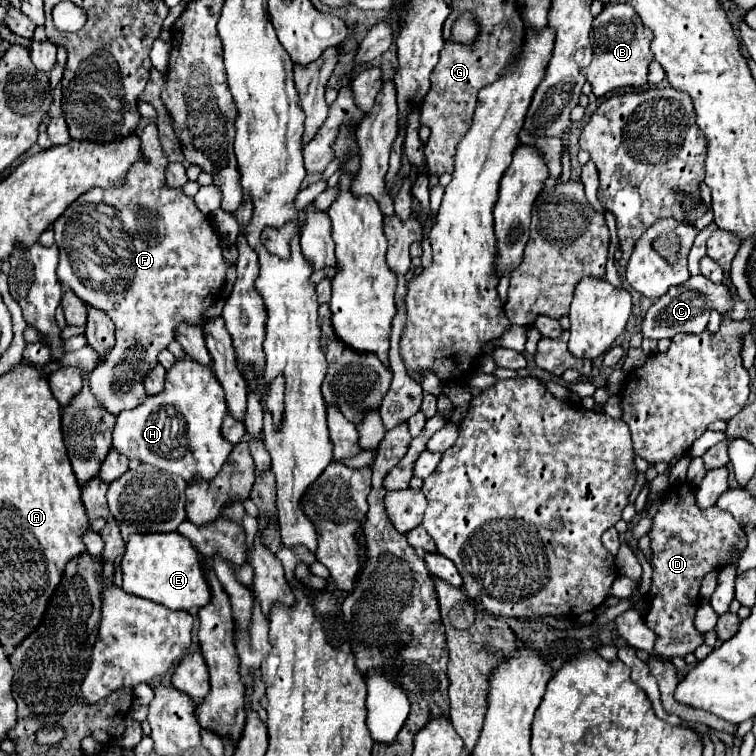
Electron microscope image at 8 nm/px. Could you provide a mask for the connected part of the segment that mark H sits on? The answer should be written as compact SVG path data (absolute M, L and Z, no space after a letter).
M183 355L167 369L165 387L157 395L147 395L147 401L135 409L117 415L113 431L113 447L129 459L167 469L181 475L185 481L195 477L213 479L225 465L233 445L221 435L221 423L227 415L225 393L213 371L189 355Z

